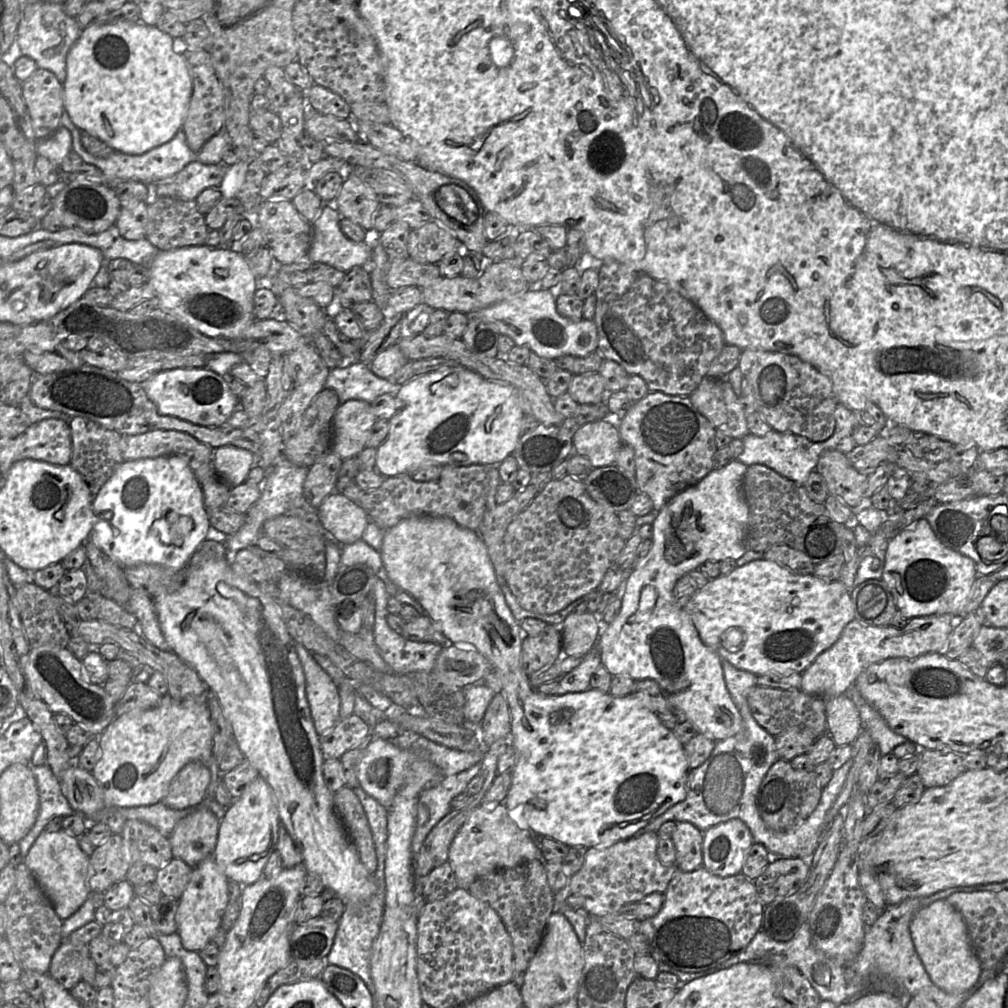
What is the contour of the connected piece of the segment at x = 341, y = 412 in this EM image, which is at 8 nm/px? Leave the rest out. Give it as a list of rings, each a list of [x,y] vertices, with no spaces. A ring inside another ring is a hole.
[[[363,400],[340,403],[333,418],[332,451],[342,460],[357,457],[377,419],[371,405]]]

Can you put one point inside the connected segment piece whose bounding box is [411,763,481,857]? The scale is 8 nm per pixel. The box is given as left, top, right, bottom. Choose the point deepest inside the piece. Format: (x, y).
(434, 803)

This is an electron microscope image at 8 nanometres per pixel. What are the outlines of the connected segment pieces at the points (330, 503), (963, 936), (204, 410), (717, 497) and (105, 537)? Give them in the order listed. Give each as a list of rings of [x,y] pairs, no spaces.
[[[339,492],[328,495],[317,507],[317,513],[326,533],[340,545],[361,539],[369,522],[367,513]]]
[[[946,899],[937,900],[920,909],[911,920],[909,929],[916,952],[936,986],[955,994],[975,986],[981,974],[981,963],[963,916]]]
[[[205,366],[165,370],[140,384],[160,414],[175,416],[197,425],[222,426],[239,406],[238,398],[225,378]]]
[[[735,459],[723,467],[714,468],[698,483],[672,497],[657,512],[651,524],[652,548],[644,563],[633,569],[626,579],[620,612],[603,628],[597,642],[601,664],[612,676],[624,675],[635,681],[655,680],[678,717],[690,721],[698,733],[713,741],[738,734],[742,729],[742,718],[727,689],[721,657],[702,642],[690,615],[677,605],[673,589],[678,579],[698,569],[704,562],[737,560],[749,549],[746,544],[749,506],[742,491],[747,467]]]
[[[177,455],[123,461],[95,495],[92,508],[96,520],[89,539],[123,567],[149,564],[179,571],[210,528],[199,481]]]

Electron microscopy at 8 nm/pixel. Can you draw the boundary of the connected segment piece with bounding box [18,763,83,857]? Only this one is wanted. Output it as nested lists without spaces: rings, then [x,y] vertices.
[[[45,763],[42,765],[30,765],[31,772],[36,780],[39,804],[36,821],[30,831],[18,842],[20,852],[25,857],[46,824],[56,816],[83,815],[75,811],[63,795],[60,782],[51,768]]]

